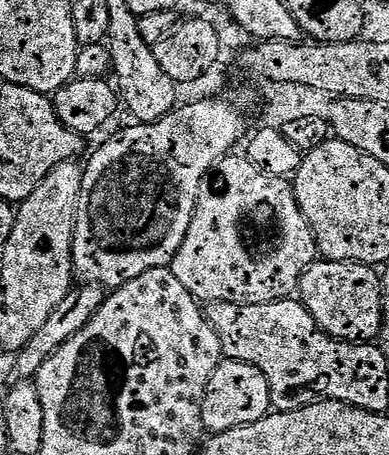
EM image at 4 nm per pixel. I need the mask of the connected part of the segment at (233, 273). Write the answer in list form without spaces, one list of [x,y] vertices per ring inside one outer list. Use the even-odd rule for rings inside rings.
[[[233,157],[220,161],[202,182],[189,235],[171,263],[173,275],[187,292],[205,304],[234,302],[250,306],[293,298],[307,268],[319,258],[314,223],[297,203],[292,181],[266,174],[256,161]]]

